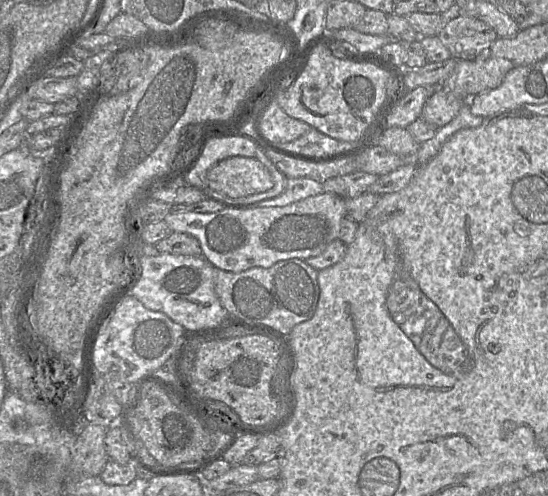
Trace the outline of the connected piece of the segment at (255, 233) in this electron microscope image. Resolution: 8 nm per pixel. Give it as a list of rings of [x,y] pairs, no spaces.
[[[324,192],[283,207],[223,208],[213,213],[169,213],[163,221],[172,232],[187,233],[195,237],[200,243],[204,258],[214,267],[238,273],[253,267],[269,268],[287,259],[306,260],[321,254],[329,243],[339,239],[343,218],[345,218],[345,200]]]

